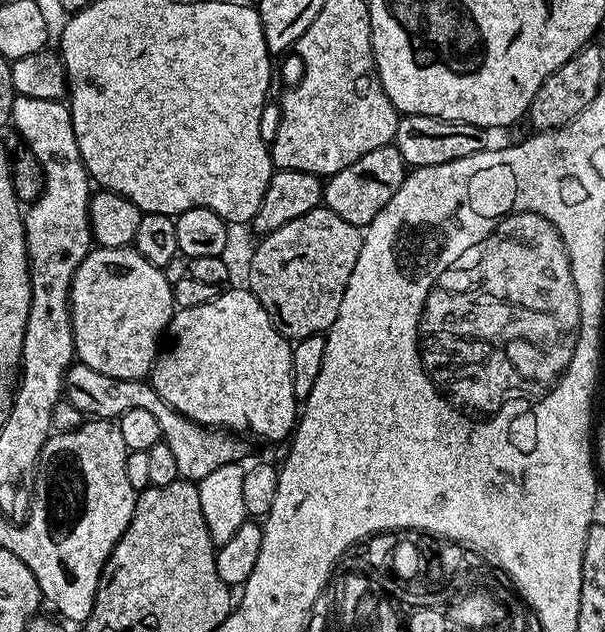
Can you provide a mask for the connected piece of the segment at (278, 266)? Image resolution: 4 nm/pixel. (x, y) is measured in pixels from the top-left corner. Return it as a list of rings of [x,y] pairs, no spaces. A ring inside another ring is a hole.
[[[318,208],[283,224],[283,228],[275,228],[275,232],[264,235],[261,242],[253,250],[253,259],[249,262],[248,289],[263,304],[267,316],[275,324],[275,328],[285,338],[296,340],[325,334],[335,324],[339,316],[339,304],[343,304],[343,292],[347,292],[347,280],[351,280],[351,272],[355,268],[355,260],[359,260],[359,248],[363,230],[360,226],[352,226],[343,216],[335,216],[335,212]]]

